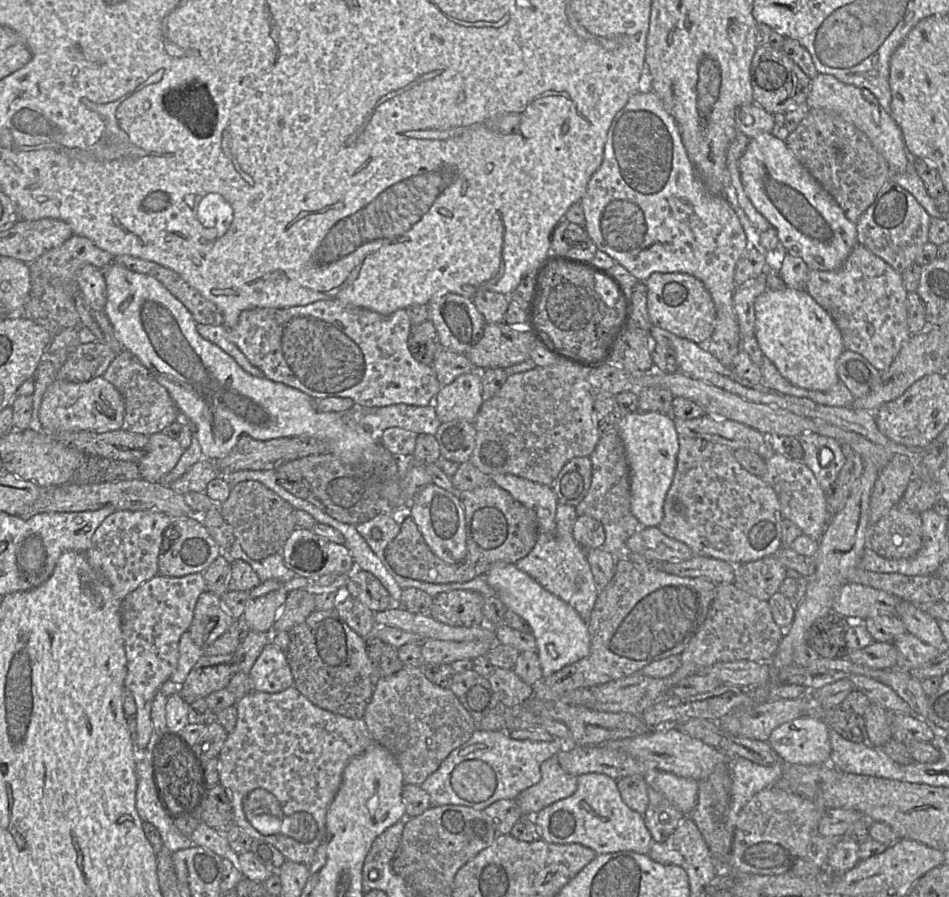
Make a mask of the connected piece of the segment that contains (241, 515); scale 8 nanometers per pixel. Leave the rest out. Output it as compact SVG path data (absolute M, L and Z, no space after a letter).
M244 481L231 487L228 499L220 506L223 518L232 526L235 539L253 560L262 560L282 550L295 530L295 509L258 481Z

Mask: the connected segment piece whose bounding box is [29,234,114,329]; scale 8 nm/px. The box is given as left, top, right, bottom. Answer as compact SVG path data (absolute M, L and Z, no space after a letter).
M73 234L58 247L46 251L29 264L30 295L37 298L47 312L47 319L57 328L81 328L74 297L79 293L78 276L85 265L94 265L103 270L113 260L113 255L97 247L90 239Z

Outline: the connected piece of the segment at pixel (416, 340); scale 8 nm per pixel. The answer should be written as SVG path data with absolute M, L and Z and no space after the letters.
M432 320L411 326L408 346L417 361L432 365L437 352L442 348Z

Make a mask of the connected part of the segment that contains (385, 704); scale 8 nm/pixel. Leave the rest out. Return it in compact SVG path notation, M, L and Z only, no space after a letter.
M407 665L393 675L380 678L366 707L364 721L374 742L385 747L397 760L405 784L414 785L421 785L454 749L471 737L477 728L477 720L463 707L449 687L432 683L420 666Z

